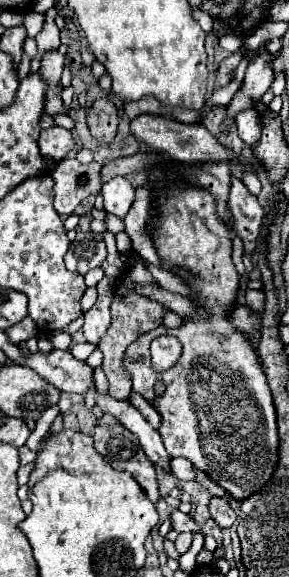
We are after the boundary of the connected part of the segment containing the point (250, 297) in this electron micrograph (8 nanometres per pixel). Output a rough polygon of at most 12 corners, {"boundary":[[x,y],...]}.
{"boundary":[[245,291],[245,305],[251,311],[265,307],[265,293]]}

